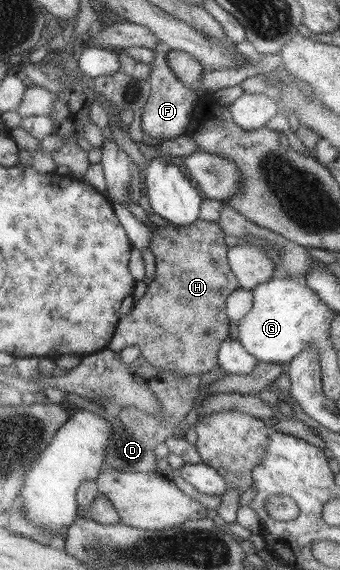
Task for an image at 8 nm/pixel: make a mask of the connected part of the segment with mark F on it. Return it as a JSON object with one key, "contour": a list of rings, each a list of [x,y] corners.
{"contour":[[[155,51],[153,62],[150,64],[150,95],[143,105],[141,115],[141,132],[159,140],[173,139],[187,131],[191,122],[192,109],[196,107],[198,98],[196,93],[184,87],[181,81],[171,72],[168,67],[166,53]]]}

